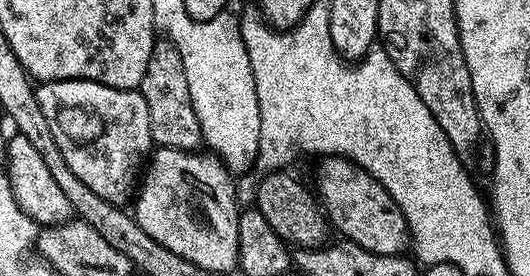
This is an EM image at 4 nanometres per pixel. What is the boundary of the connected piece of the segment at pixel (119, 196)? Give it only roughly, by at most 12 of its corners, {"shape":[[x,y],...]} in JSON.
{"shape":[[139,89],[34,91],[70,172],[124,204],[154,146]]}

